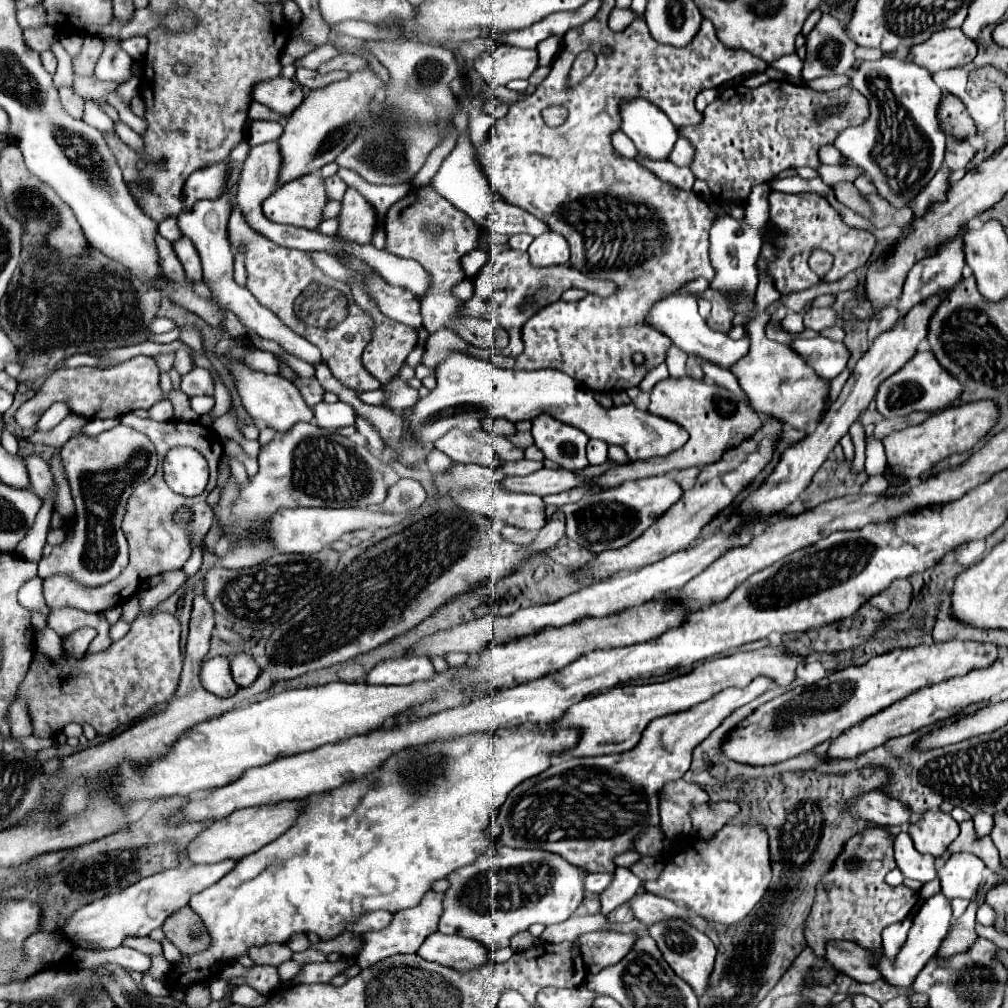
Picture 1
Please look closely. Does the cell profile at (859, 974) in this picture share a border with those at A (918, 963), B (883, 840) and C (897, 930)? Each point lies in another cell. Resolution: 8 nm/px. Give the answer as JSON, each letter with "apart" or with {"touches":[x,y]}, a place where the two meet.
{"A":{"touches":[872,964]},"B":{"touches":[842,939]},"C":"apart"}

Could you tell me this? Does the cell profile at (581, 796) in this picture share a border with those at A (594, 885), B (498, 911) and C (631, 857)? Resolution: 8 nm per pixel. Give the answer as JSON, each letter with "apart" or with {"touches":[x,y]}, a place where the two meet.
{"A":{"touches":[600,872]},"B":{"touches":[546,851]},"C":{"touches":[618,855]}}

